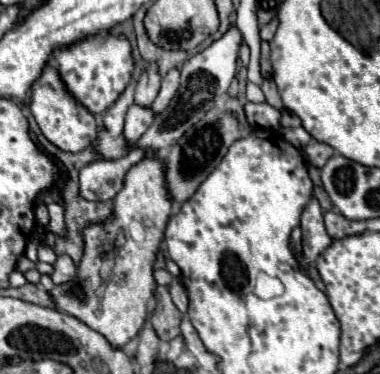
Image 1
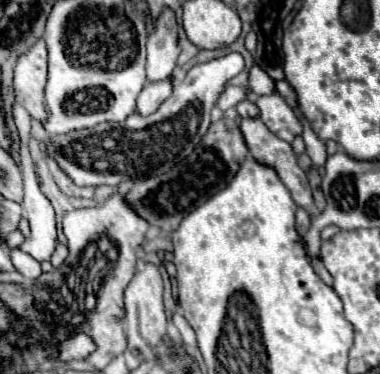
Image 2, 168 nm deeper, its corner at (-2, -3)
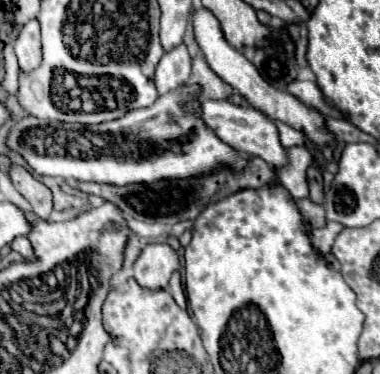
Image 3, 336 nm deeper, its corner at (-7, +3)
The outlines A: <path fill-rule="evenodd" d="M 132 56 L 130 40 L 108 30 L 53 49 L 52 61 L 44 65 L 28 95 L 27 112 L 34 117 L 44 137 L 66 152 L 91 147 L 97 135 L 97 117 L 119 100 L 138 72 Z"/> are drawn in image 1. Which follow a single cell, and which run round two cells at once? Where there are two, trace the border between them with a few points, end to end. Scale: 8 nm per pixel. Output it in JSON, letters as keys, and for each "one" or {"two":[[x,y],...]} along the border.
{"A":{"two":[[52,61],[60,81],[68,93],[96,117]]}}

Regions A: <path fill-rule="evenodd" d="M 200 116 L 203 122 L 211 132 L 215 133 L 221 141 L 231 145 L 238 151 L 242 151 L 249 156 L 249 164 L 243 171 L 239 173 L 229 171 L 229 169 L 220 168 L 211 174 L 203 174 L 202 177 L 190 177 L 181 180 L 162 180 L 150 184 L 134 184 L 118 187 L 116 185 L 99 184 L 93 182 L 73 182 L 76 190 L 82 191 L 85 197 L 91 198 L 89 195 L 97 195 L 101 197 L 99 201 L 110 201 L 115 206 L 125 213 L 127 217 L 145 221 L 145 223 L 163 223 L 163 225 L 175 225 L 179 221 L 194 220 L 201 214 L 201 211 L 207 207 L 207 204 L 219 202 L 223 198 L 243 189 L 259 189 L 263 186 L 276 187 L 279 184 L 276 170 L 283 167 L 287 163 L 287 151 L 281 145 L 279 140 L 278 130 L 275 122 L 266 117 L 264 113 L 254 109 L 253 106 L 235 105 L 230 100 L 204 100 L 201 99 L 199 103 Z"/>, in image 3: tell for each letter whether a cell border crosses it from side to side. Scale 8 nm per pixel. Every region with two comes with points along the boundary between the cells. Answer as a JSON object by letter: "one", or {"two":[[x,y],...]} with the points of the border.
{"A":{"two":[[249,156],[258,156],[276,169]]}}

